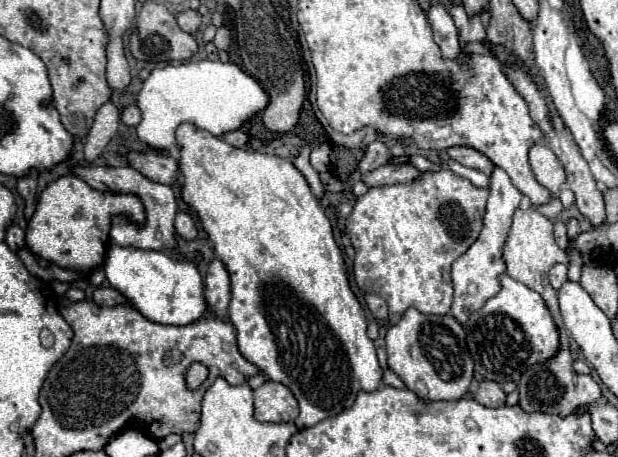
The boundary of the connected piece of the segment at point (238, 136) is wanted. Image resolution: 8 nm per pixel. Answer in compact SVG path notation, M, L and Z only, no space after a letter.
M232 130L232 132L226 132L226 134L222 136L222 140L224 140L224 142L230 142L232 146L242 148L242 146L248 142L248 136L246 136L242 130Z

